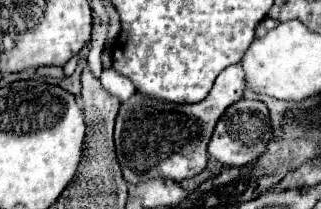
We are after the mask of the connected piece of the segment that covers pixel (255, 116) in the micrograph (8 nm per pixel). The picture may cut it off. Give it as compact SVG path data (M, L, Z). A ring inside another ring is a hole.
M238 100L218 120L212 140L208 144L208 154L210 158L230 168L244 166L244 164L250 164L252 160L258 160L258 156L266 154L270 140L272 140L272 122L270 122L268 106L260 100Z

